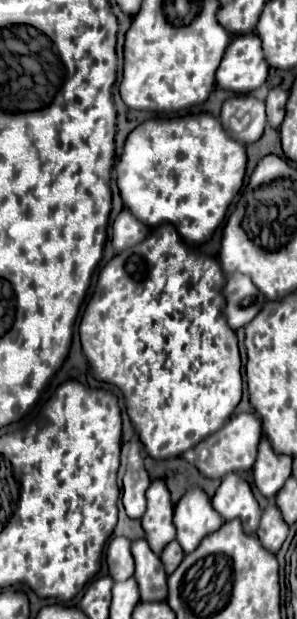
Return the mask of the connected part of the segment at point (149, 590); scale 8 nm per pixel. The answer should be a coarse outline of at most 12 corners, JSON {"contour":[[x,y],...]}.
{"contour":[[146,538],[132,542],[142,602],[166,600],[166,572]]}

